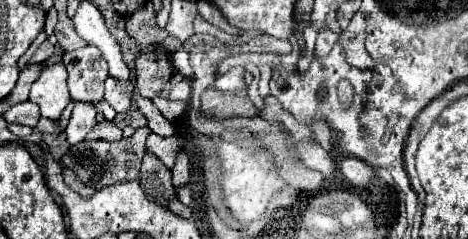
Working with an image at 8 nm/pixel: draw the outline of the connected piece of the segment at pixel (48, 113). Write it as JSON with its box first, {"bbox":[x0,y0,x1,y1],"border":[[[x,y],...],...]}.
{"bbox":[30,63,72,121],"border":[[[62,63],[50,65],[34,81],[30,91],[30,101],[40,107],[40,115],[58,121],[66,105],[72,101],[66,85],[66,69]]]}

